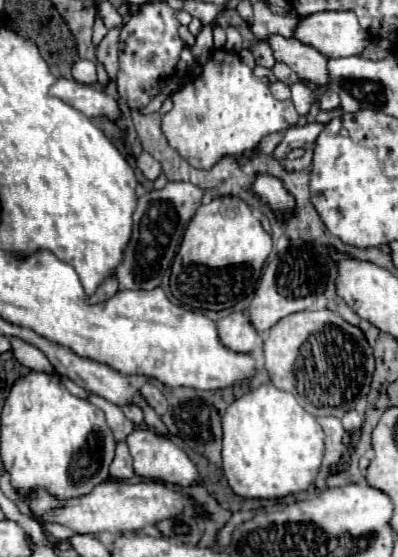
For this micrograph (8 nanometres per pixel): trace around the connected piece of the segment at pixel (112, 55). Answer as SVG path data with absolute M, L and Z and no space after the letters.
M110 29L102 43L96 47L96 57L106 67L110 81L116 81L118 73L118 33L120 29Z

